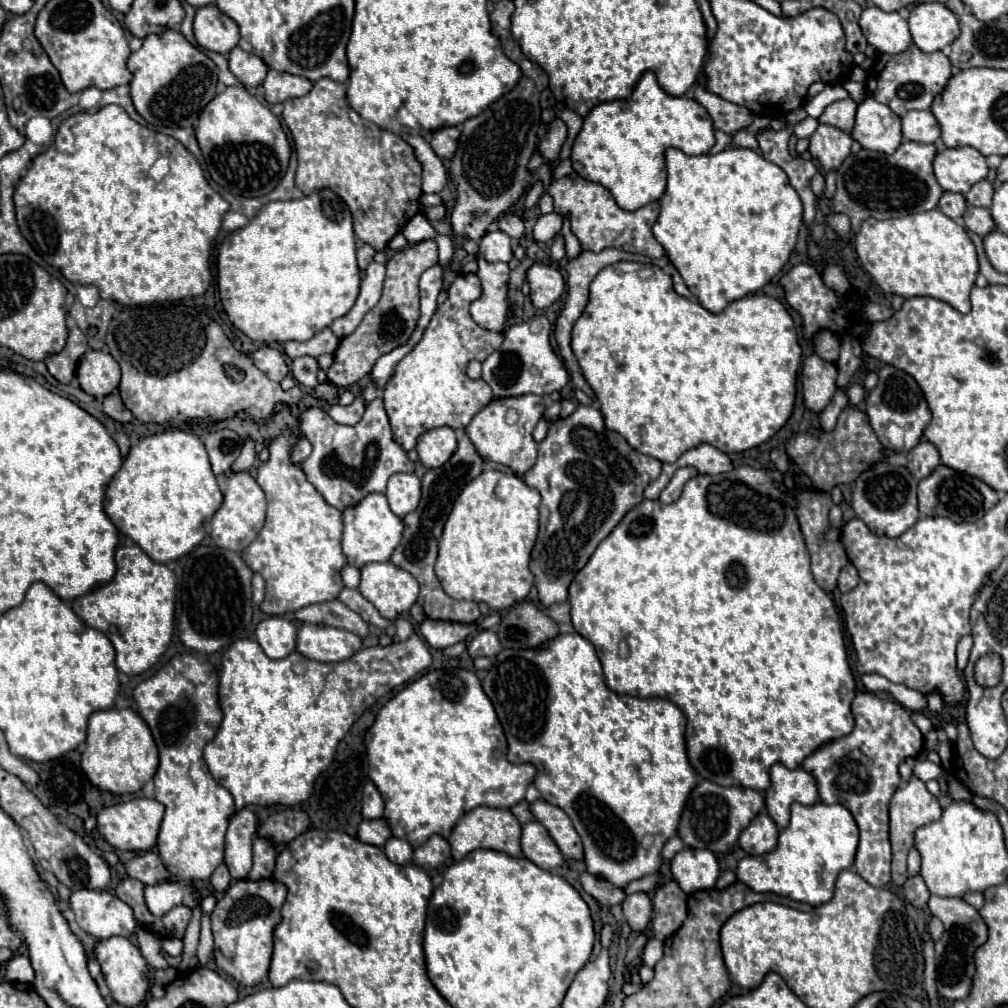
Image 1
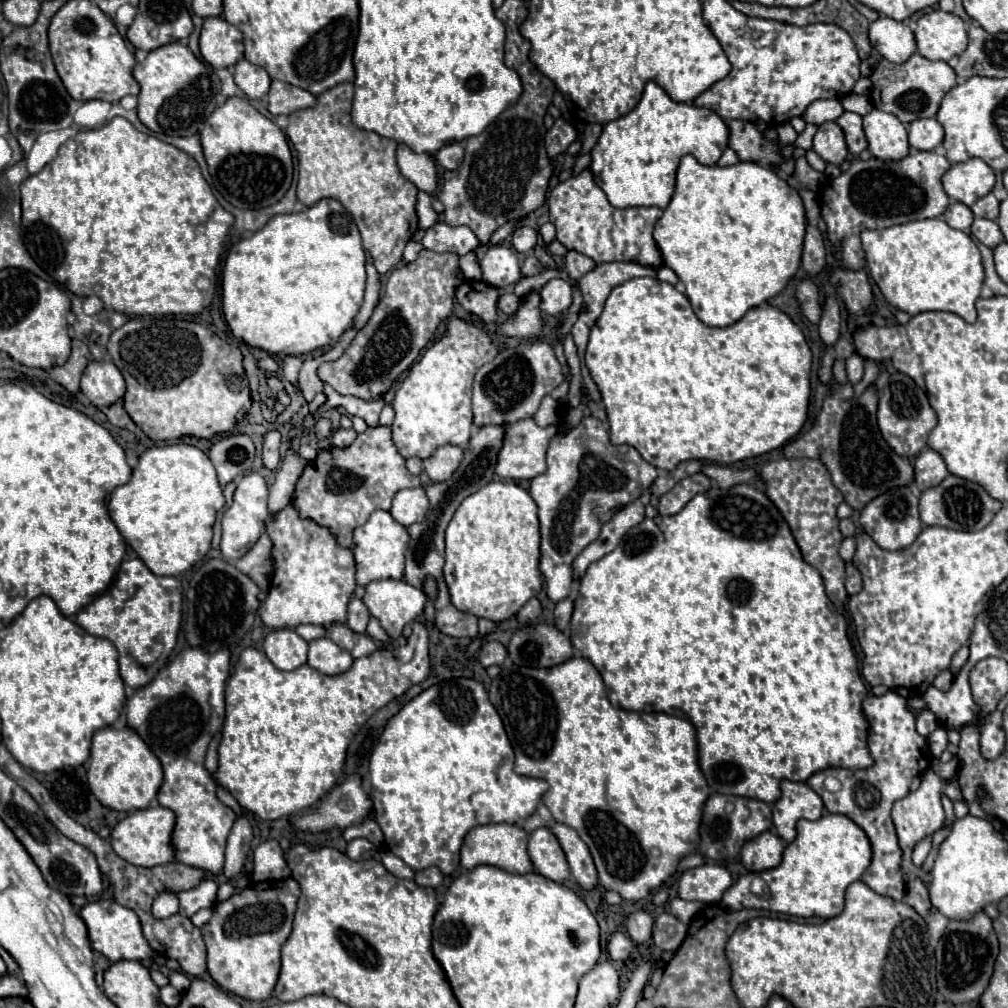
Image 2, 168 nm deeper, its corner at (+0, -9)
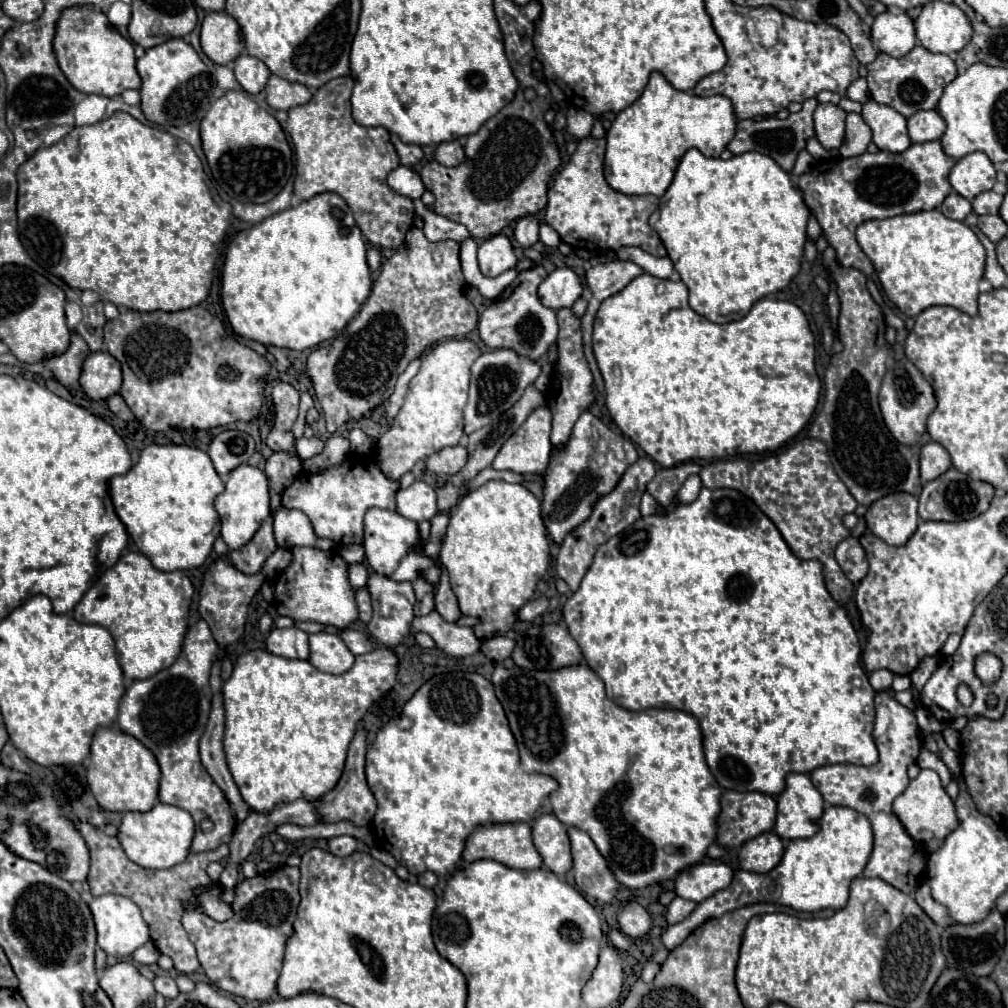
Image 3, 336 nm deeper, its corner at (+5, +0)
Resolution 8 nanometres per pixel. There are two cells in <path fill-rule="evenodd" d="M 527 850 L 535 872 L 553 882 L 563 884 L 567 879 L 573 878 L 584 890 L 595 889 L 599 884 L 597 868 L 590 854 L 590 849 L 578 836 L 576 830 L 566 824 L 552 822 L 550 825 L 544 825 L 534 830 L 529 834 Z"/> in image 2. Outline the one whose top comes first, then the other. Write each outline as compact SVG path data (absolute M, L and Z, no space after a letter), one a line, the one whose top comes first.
M552 822L550 827L562 845L564 855L570 865L571 878L575 879L584 890L595 889L599 884L599 878L588 846L570 826Z
M550 825L537 828L529 834L527 850L537 874L558 884L571 878L570 865Z

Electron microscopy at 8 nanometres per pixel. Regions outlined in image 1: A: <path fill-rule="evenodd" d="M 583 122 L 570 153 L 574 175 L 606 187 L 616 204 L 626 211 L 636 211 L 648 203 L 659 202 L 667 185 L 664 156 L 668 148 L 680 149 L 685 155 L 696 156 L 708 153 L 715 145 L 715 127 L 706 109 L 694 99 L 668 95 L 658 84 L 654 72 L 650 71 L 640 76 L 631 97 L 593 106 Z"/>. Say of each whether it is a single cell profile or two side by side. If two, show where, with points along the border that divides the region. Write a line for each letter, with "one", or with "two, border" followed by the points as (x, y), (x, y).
A: one

